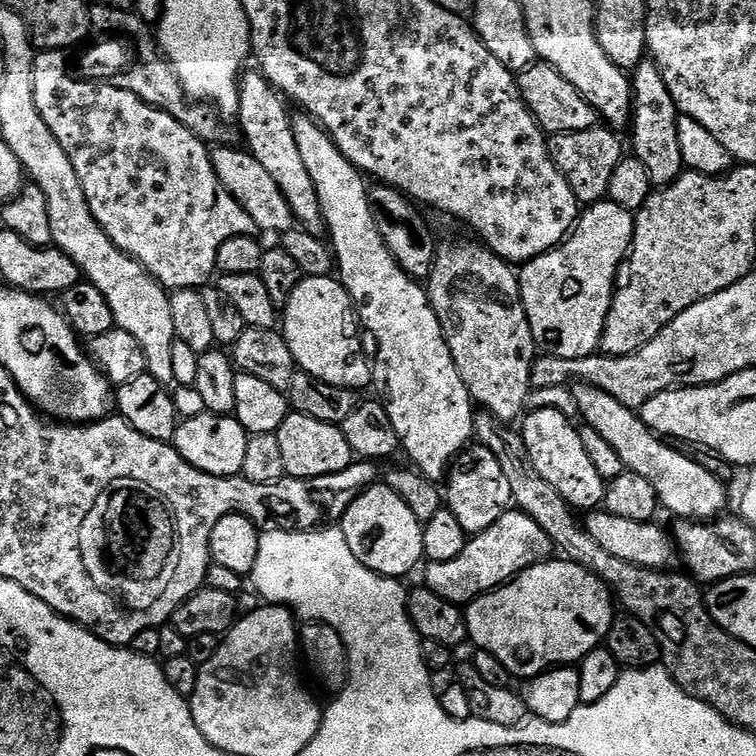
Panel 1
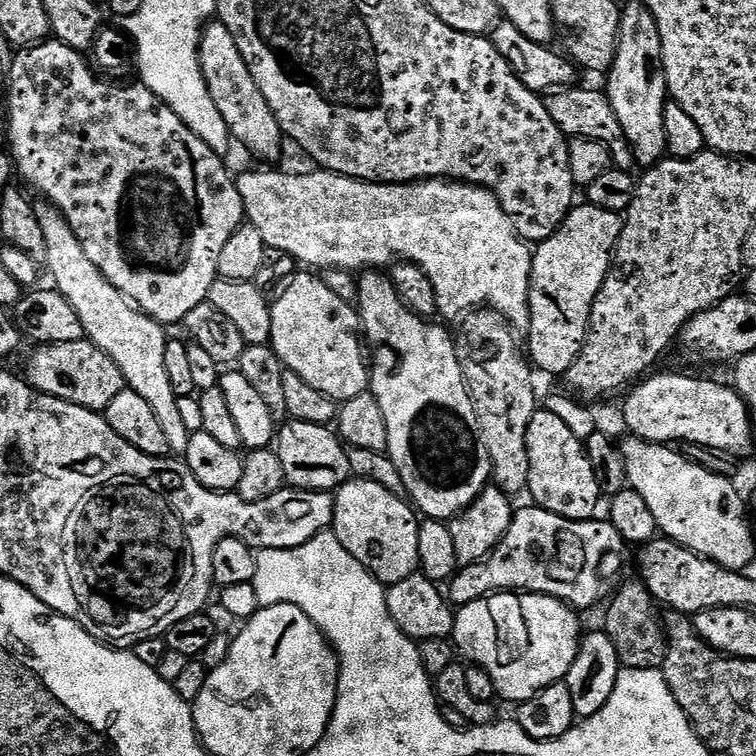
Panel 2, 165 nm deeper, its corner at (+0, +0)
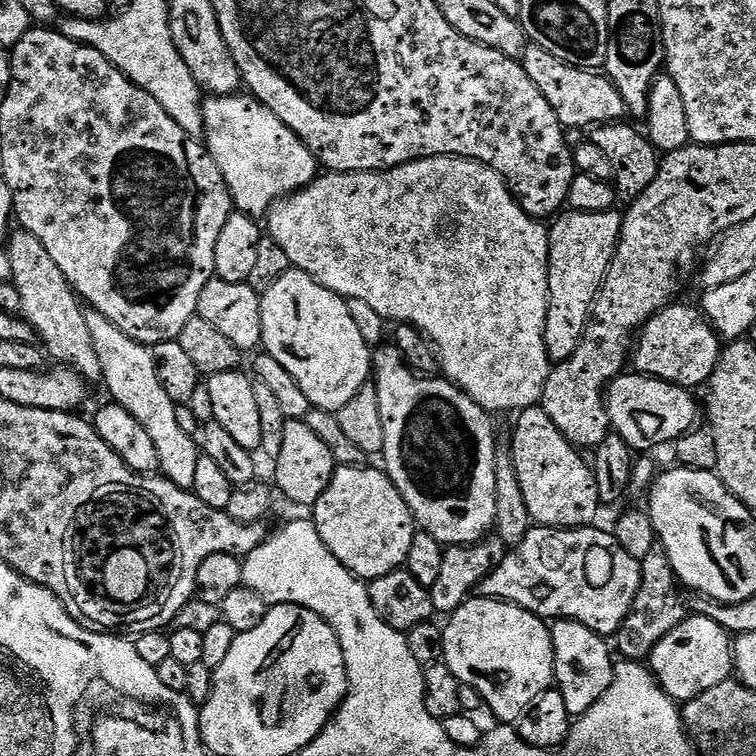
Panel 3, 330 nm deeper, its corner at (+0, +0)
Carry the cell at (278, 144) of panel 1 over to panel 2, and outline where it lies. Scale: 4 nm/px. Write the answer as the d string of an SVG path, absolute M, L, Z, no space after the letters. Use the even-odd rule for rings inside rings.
M218 18L207 21L200 35L200 65L210 98L214 98L214 106L218 106L218 114L226 121L233 141L249 148L260 160L278 159L280 147L286 144L284 132L278 126L278 118L274 118L274 110L270 110L270 102L262 98L262 90L258 90L254 74L250 74L250 66L246 66L246 58L242 58L234 34L230 34Z

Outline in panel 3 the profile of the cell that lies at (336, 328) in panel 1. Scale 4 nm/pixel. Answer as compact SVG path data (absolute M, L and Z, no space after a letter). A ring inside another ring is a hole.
M293 268L263 292L260 305L263 351L290 370L313 408L337 413L362 385L369 383L373 349L350 318L348 301L343 296L334 294L301 268Z

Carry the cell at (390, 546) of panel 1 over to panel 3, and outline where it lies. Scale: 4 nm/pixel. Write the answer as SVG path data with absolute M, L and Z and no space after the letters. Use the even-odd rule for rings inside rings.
M337 467L330 486L326 486L314 506L314 523L330 554L365 582L403 569L410 554L410 542L418 531L402 494L387 472L376 468Z

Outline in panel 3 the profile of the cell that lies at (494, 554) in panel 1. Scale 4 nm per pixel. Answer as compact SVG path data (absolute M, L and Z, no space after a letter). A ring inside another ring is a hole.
M534 526L518 547L505 551L496 569L482 581L481 597L504 600L507 604L533 612L548 622L573 620L582 622L590 630L605 638L615 637L630 614L640 589L640 562L630 558L616 541L611 531L603 532L597 526L587 528L546 528Z

